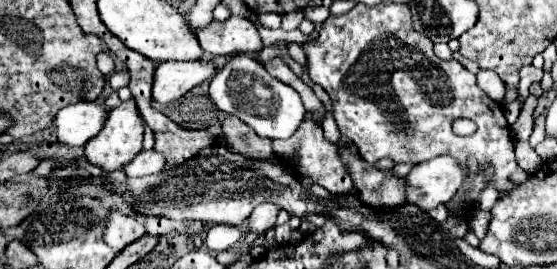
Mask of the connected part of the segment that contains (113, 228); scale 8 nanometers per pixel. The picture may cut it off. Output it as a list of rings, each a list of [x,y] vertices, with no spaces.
[[[112,212],[106,232],[104,232],[104,240],[110,248],[114,248],[116,252],[122,252],[128,244],[136,242],[144,234],[146,234],[146,228],[144,228],[142,220],[120,214],[120,212]]]

